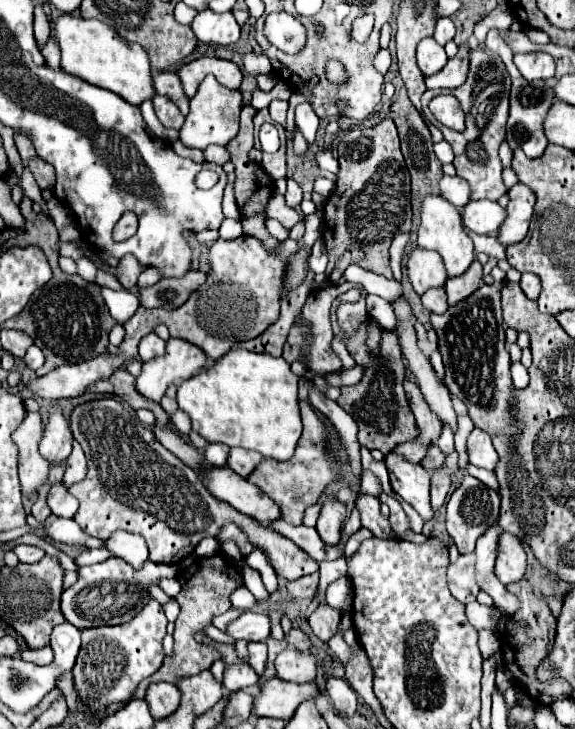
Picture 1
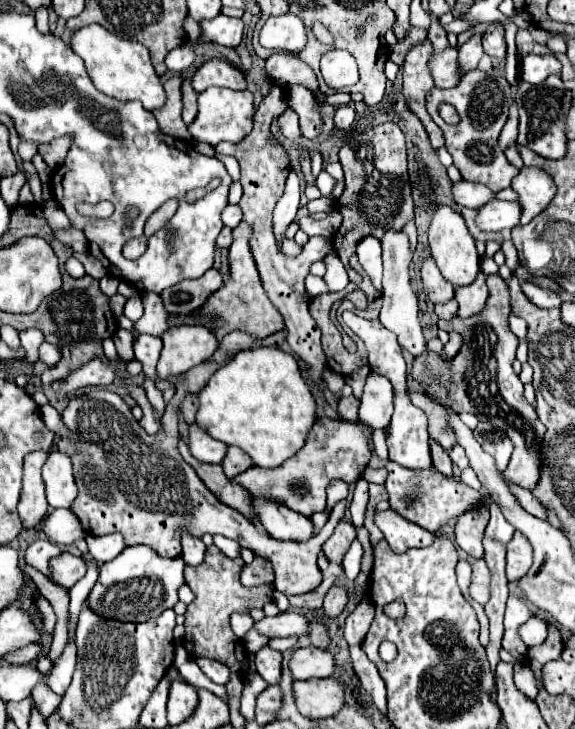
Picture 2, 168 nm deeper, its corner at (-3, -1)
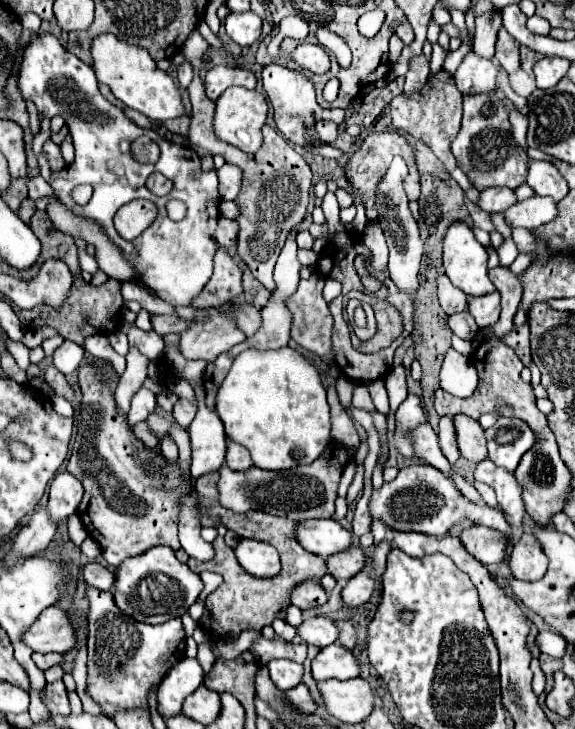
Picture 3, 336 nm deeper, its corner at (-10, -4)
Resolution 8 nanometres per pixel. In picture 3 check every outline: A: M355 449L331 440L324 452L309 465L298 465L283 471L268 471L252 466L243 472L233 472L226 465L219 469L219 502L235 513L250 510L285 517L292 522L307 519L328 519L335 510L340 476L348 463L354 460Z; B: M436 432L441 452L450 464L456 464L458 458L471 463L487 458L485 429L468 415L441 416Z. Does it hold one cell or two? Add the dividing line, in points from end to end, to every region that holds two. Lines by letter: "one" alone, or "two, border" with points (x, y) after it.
A: one
B: two, border (452, 416), (456, 448), (461, 457)

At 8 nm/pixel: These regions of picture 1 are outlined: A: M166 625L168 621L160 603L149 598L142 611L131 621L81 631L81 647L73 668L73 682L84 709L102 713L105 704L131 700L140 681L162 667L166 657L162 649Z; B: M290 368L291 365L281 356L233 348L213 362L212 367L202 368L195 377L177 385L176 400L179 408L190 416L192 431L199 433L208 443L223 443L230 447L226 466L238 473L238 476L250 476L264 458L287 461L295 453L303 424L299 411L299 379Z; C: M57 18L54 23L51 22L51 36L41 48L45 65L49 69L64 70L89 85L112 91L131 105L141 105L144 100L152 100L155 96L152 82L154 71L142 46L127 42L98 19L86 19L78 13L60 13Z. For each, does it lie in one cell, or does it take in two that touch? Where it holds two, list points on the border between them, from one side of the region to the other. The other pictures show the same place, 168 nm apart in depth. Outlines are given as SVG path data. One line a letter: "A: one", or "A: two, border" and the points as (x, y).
A: one
B: two, border (231, 448), (242, 447), (256, 450), (265, 457)
C: two, border (52, 36), (52, 40), (58, 47), (61, 69)

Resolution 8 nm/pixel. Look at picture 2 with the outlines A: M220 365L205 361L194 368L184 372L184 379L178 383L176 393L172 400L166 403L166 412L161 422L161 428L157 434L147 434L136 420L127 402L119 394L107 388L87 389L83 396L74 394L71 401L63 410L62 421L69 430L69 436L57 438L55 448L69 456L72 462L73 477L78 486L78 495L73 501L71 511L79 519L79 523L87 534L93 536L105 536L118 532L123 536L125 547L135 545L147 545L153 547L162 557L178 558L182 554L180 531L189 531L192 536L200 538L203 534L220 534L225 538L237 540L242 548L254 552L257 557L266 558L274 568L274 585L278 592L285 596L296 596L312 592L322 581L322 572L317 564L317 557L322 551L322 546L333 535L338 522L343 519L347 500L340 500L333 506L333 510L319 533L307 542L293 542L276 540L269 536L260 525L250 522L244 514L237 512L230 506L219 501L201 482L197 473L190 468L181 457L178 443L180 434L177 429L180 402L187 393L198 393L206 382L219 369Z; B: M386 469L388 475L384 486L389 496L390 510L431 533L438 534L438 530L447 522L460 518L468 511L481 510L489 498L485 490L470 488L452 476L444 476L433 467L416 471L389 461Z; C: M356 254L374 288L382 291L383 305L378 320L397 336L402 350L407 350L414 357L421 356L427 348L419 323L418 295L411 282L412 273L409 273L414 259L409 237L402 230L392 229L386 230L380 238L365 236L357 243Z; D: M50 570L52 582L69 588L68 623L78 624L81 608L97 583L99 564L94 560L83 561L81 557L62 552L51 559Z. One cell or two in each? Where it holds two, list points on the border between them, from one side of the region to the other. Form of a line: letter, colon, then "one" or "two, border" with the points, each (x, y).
A: one
B: one
C: two, border (379, 238), (381, 245), (382, 290)
D: two, border (84, 561), (84, 574), (69, 588)

